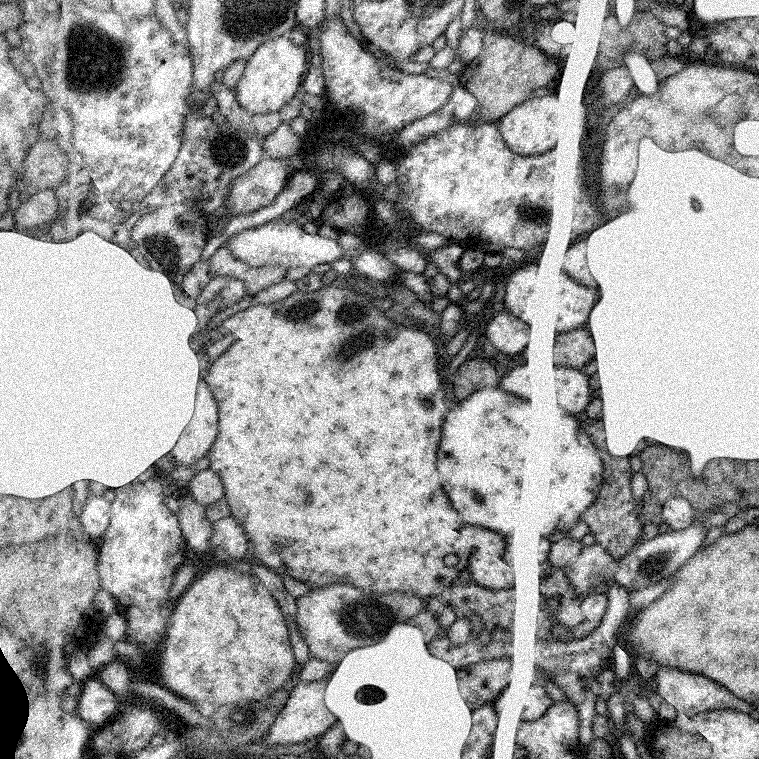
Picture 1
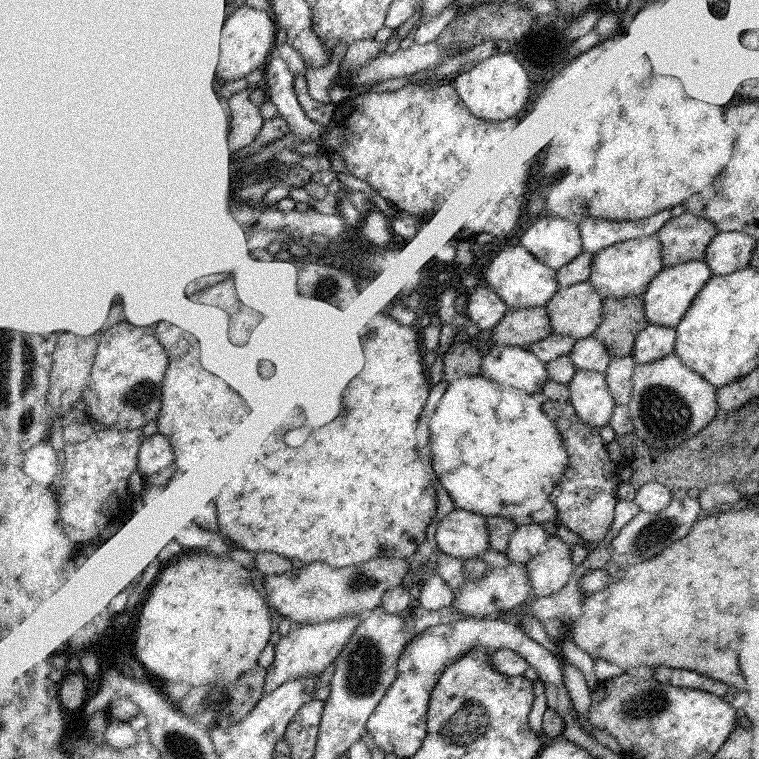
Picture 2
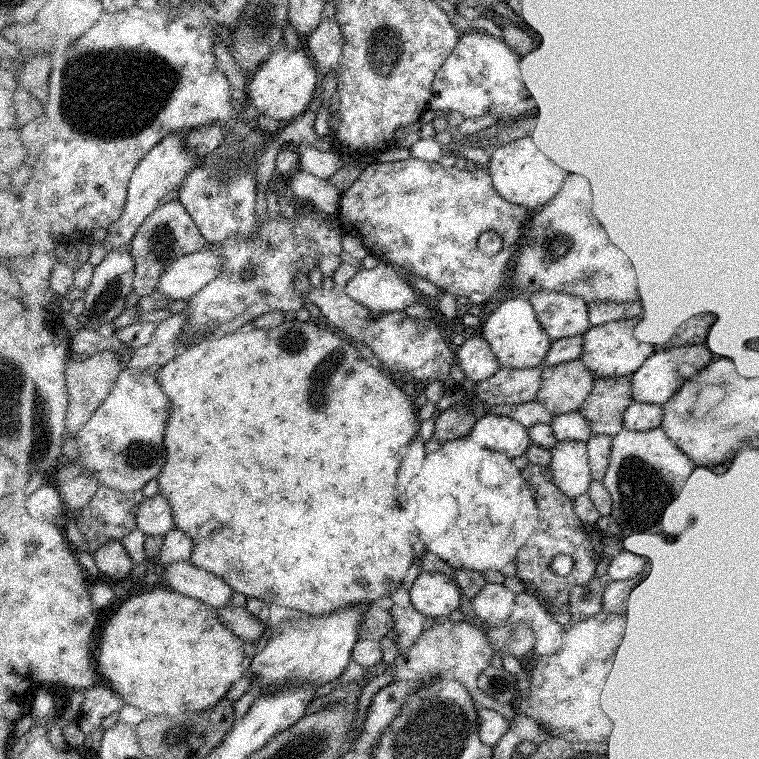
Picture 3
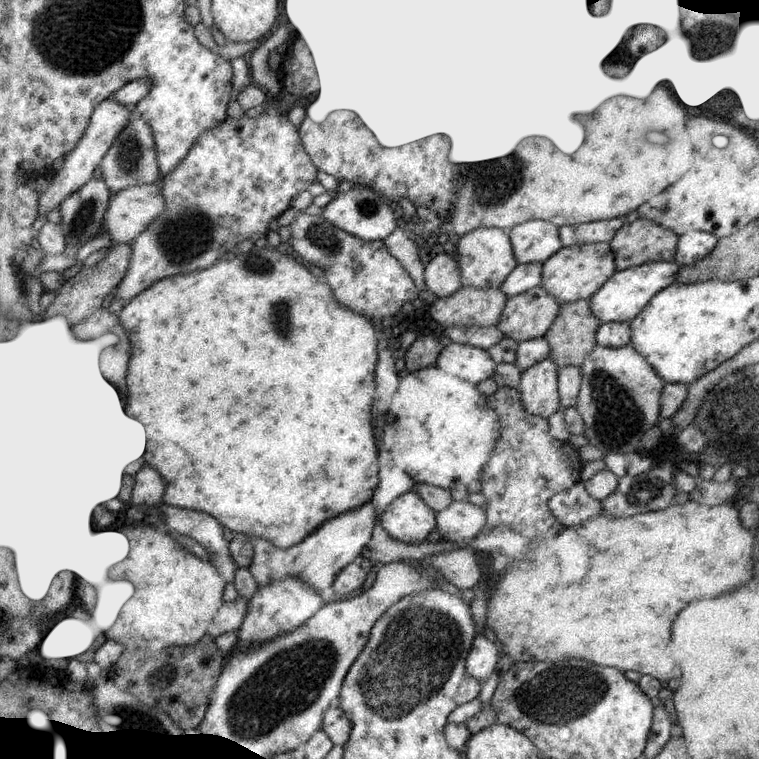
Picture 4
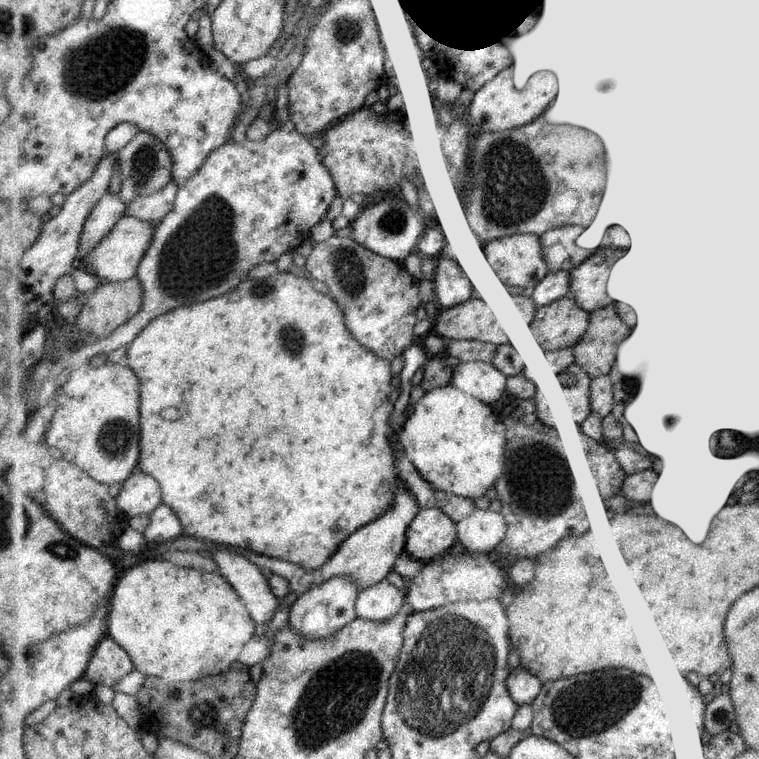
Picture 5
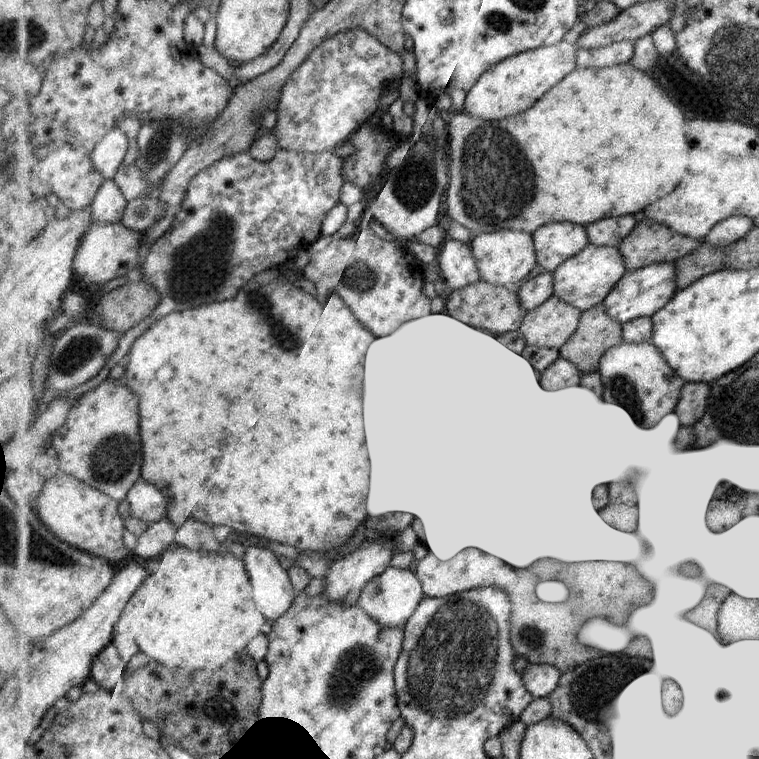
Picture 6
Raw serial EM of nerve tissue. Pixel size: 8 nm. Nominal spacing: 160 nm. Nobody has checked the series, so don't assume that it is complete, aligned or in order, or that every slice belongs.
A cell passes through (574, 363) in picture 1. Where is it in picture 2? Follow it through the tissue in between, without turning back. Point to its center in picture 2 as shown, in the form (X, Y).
(522, 326)

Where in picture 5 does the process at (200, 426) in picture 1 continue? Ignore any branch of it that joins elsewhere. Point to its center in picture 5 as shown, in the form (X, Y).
(97, 425)

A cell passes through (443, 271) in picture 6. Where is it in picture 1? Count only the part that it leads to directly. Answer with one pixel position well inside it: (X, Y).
(511, 336)

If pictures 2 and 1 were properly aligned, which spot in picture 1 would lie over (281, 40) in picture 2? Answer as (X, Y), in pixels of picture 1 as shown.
(322, 66)

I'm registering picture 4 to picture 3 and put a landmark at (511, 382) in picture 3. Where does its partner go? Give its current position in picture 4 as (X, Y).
(482, 303)

